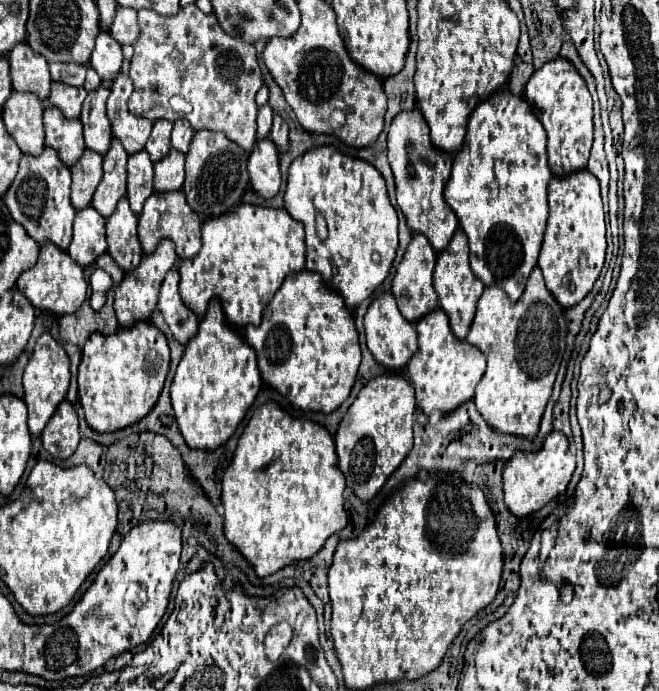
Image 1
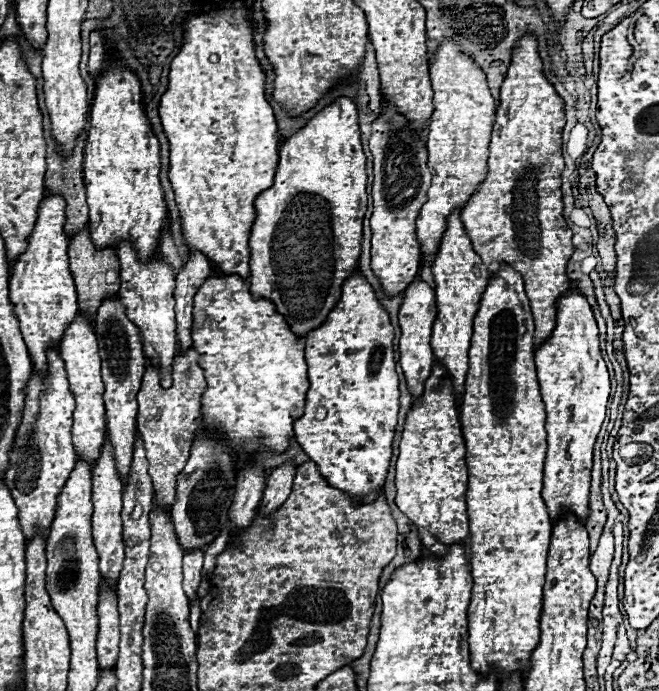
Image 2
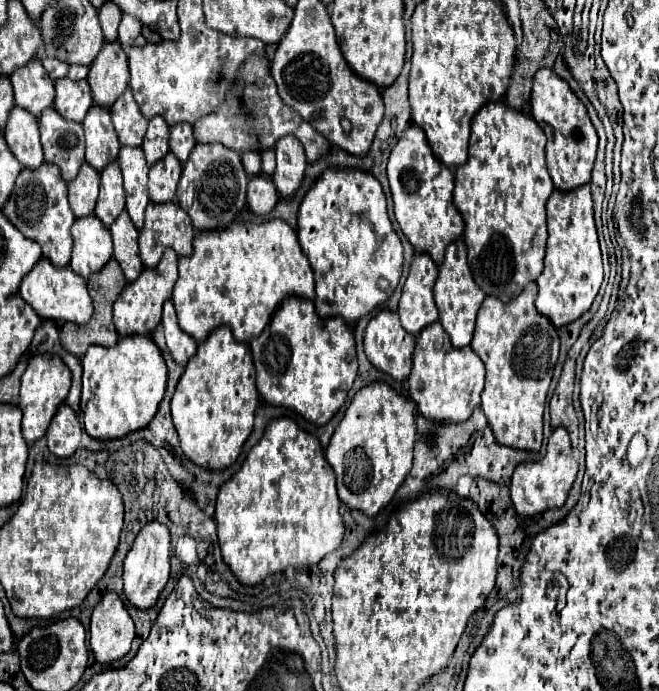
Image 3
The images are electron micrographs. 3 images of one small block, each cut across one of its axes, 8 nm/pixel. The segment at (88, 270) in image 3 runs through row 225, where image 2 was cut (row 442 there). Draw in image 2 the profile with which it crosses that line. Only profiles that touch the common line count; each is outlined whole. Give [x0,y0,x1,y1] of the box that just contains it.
[60,312,106,464]

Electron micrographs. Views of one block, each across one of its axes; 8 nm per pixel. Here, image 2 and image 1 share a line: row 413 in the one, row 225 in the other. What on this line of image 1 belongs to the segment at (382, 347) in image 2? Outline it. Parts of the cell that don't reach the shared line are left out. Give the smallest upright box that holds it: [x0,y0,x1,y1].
[284,146,398,308]

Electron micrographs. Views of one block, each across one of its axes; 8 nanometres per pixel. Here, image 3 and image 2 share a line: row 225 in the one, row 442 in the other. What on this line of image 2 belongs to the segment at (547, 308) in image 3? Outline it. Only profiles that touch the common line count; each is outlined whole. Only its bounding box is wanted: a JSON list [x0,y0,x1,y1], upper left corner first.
[536,286,610,522]

